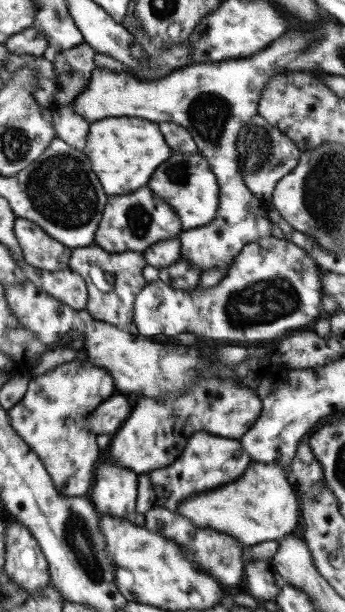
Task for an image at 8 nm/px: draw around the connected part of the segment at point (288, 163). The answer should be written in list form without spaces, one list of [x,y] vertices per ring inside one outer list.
[[[255,114],[253,119],[239,130],[236,152],[245,187],[257,199],[269,199],[277,181],[296,166],[301,151],[285,134],[269,125],[259,114]]]

